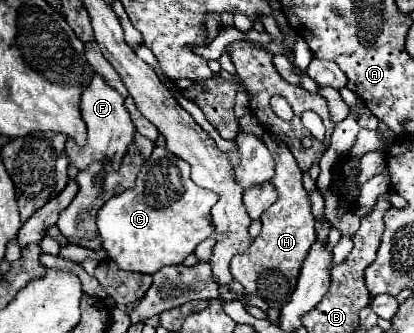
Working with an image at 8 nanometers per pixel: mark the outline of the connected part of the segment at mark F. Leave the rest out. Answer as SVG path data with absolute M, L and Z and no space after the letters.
M98 74L92 78L88 90L82 94L82 102L80 102L80 112L82 112L82 120L86 122L88 126L88 142L86 146L78 148L74 144L74 140L68 140L66 142L66 156L70 160L70 164L78 170L86 170L92 162L100 162L100 160L112 160L114 164L114 170L120 168L120 162L126 154L126 148L128 144L132 142L132 136L136 132L130 116L128 116L128 110L124 108L124 98L114 90L110 88Z

